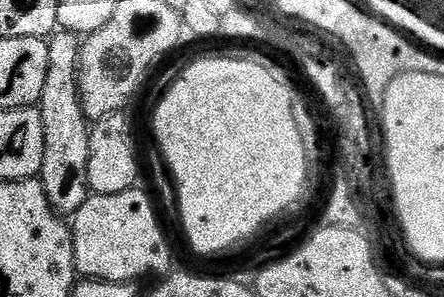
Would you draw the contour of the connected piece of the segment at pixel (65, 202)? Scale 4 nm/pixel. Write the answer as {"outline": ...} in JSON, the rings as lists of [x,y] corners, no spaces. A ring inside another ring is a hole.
{"outline":[[[58,31],[49,38],[48,79],[44,79],[42,100],[36,108],[42,113],[44,123],[44,163],[40,180],[48,203],[59,215],[72,215],[91,196],[88,183],[88,151],[91,126],[82,110],[78,94],[78,51],[80,37],[77,33]]]}

